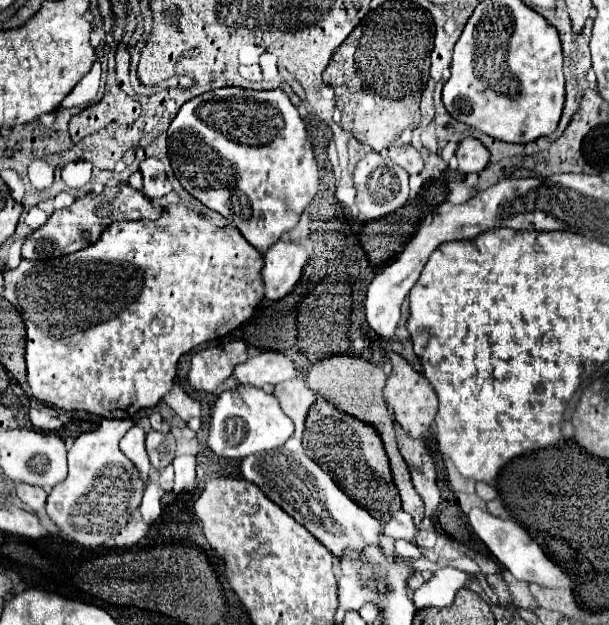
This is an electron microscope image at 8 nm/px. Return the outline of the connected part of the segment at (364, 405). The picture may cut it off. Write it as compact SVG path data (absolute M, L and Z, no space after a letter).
M336 354L336 356L328 356L324 360L318 360L316 364L312 364L310 368L310 376L308 376L310 388L318 394L322 394L328 402L332 402L338 410L344 410L372 426L376 426L382 434L382 442L386 446L386 454L390 458L390 466L392 466L392 474L394 474L394 482L400 490L402 496L402 510L406 510L408 514L412 514L416 526L420 526L422 518L424 518L424 502L420 498L420 494L414 490L408 466L404 464L404 458L398 450L396 444L396 430L394 430L394 420L388 412L386 400L384 400L384 386L386 386L386 376L382 372L382 366L372 364L368 360L356 358L356 356L348 356L348 354Z

